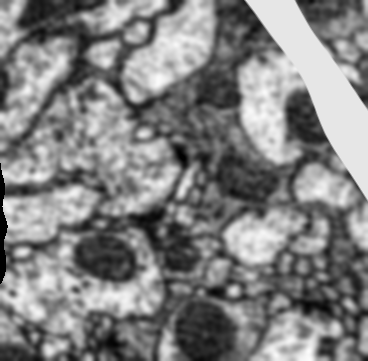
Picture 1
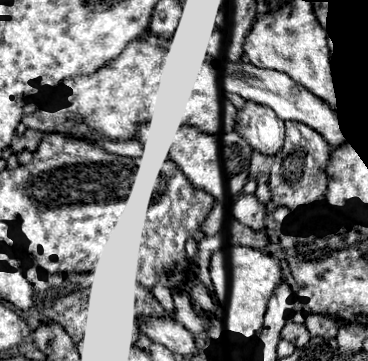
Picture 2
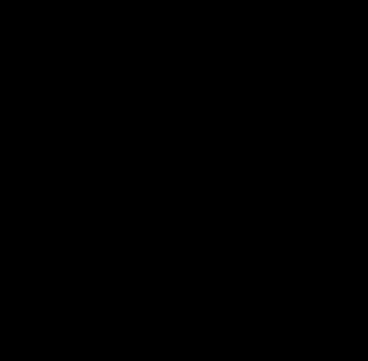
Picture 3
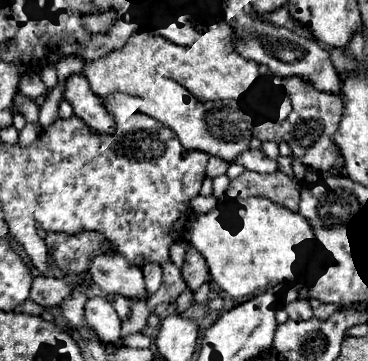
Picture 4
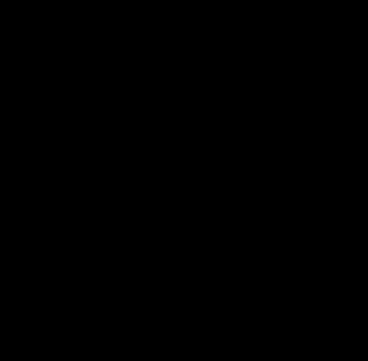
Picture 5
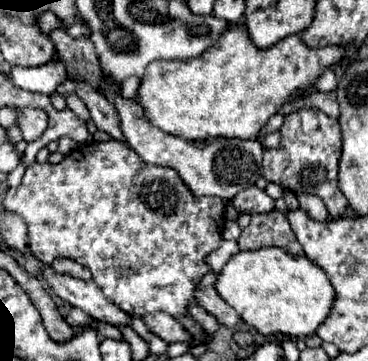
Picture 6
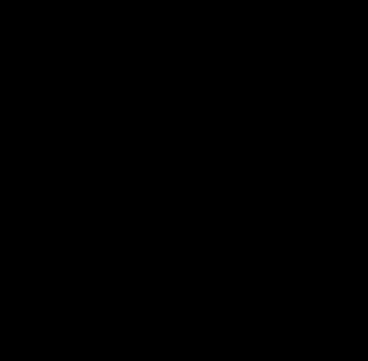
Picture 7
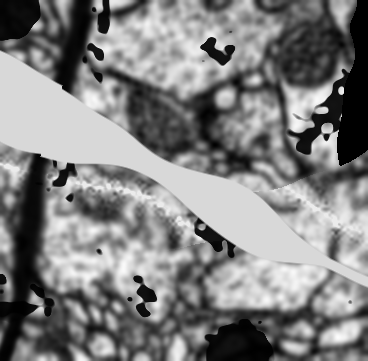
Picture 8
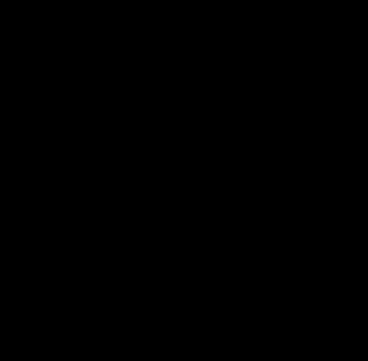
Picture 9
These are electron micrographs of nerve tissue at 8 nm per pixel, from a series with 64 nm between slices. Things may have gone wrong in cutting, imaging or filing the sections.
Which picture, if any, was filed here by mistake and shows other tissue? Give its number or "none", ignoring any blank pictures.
1

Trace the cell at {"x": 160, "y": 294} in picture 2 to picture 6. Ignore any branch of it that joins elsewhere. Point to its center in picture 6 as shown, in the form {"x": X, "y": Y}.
{"x": 163, "y": 325}

